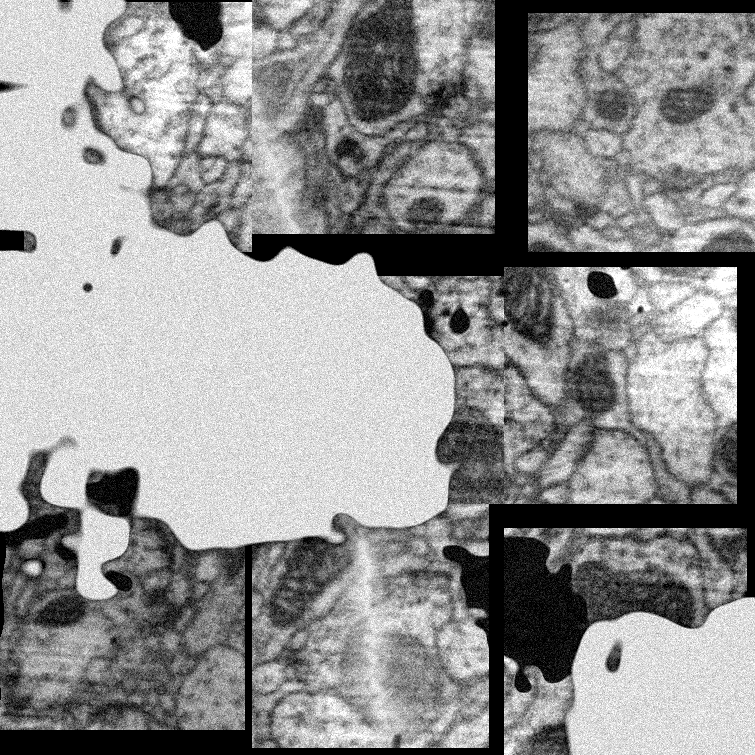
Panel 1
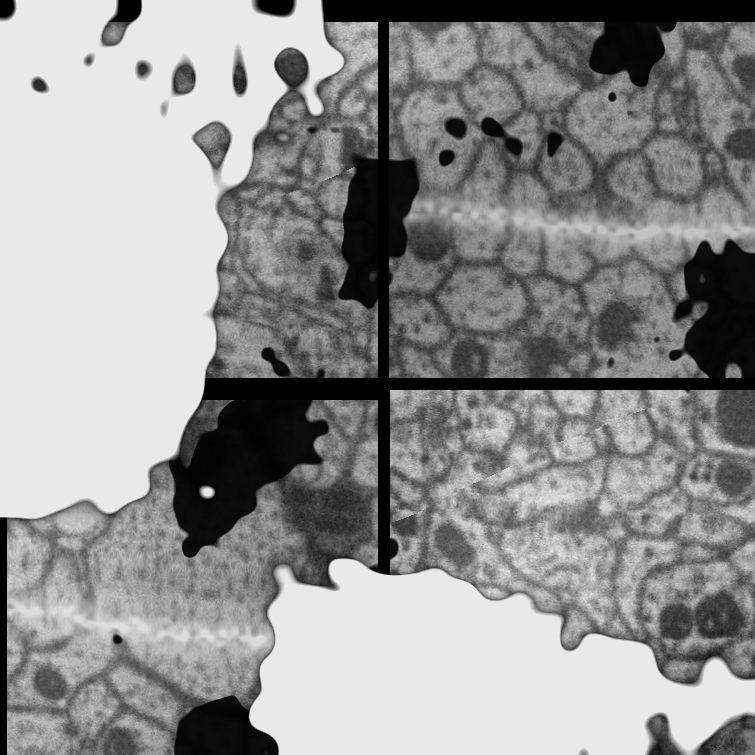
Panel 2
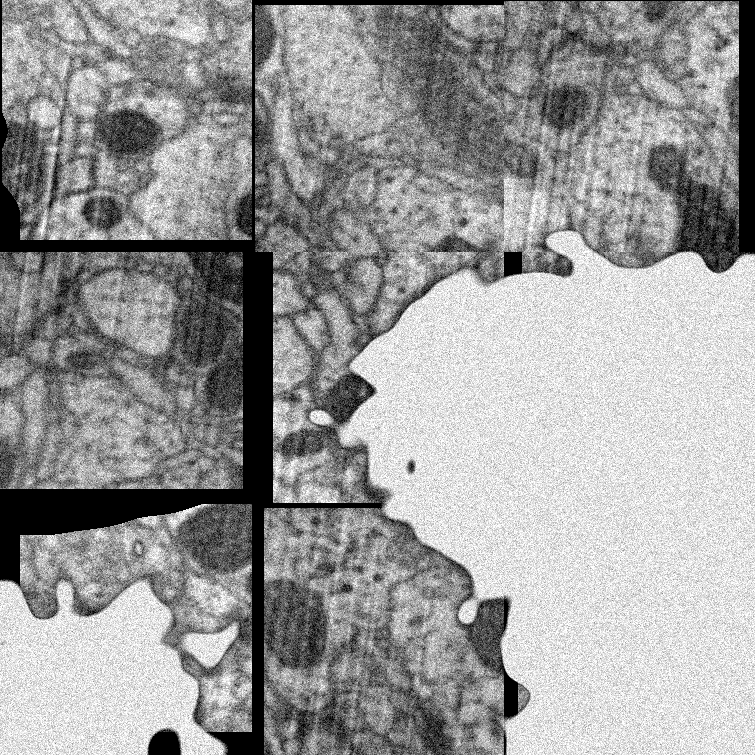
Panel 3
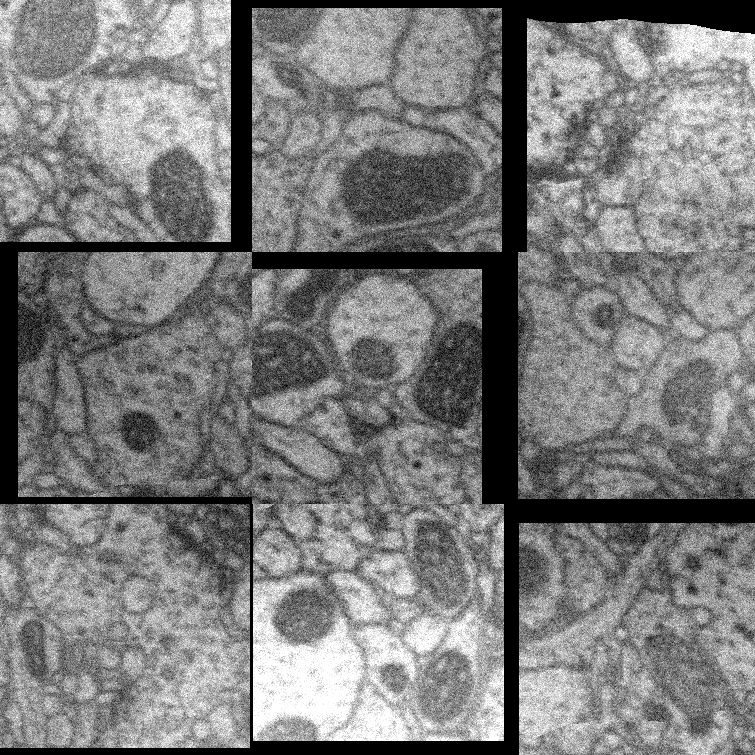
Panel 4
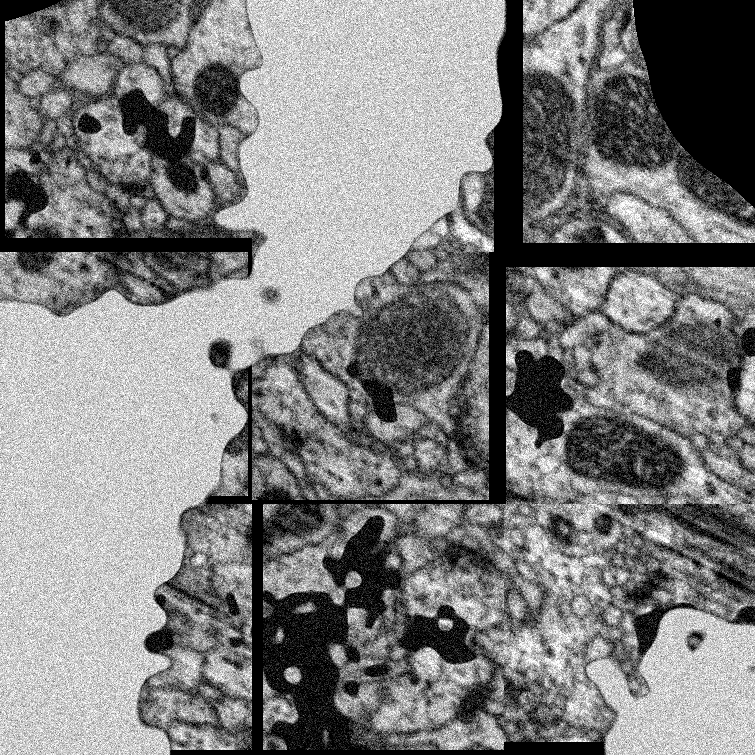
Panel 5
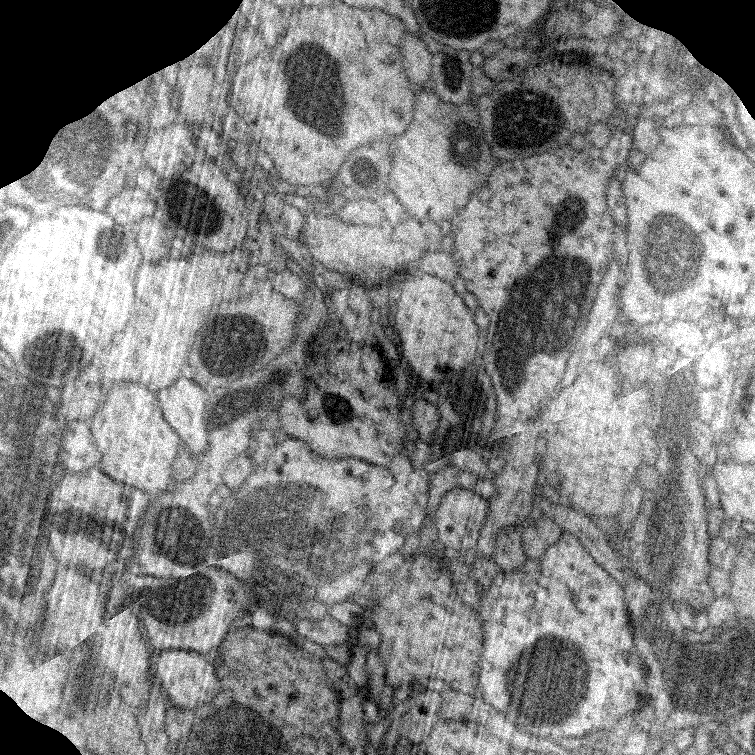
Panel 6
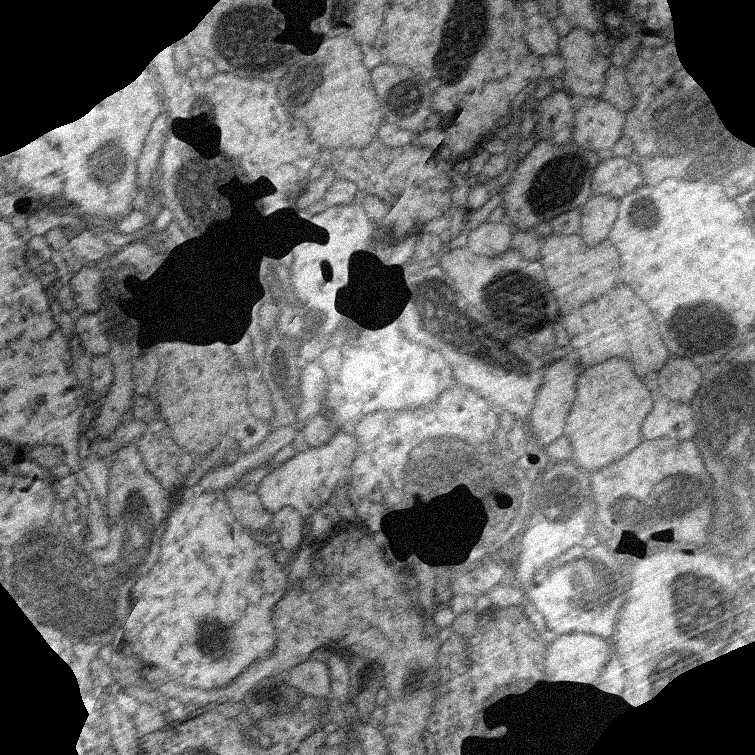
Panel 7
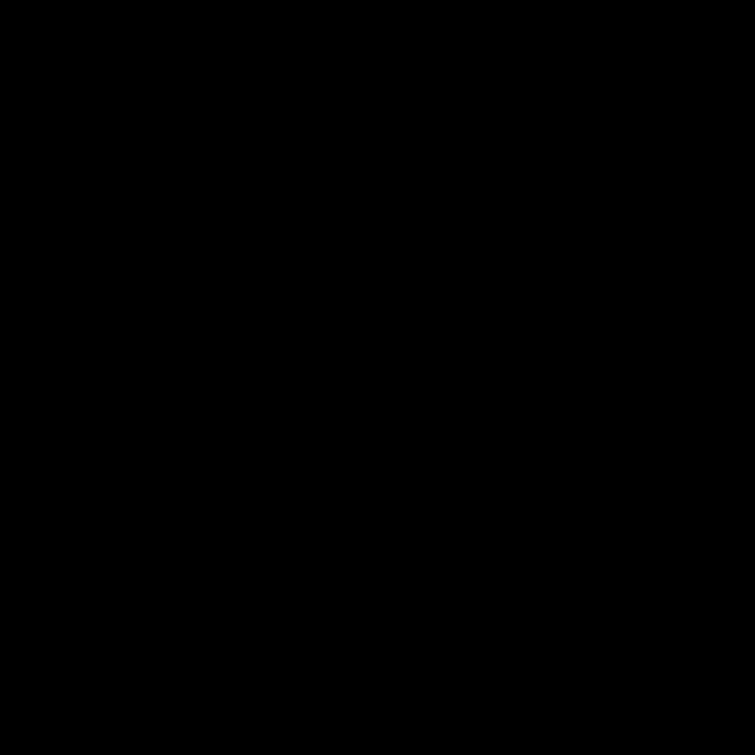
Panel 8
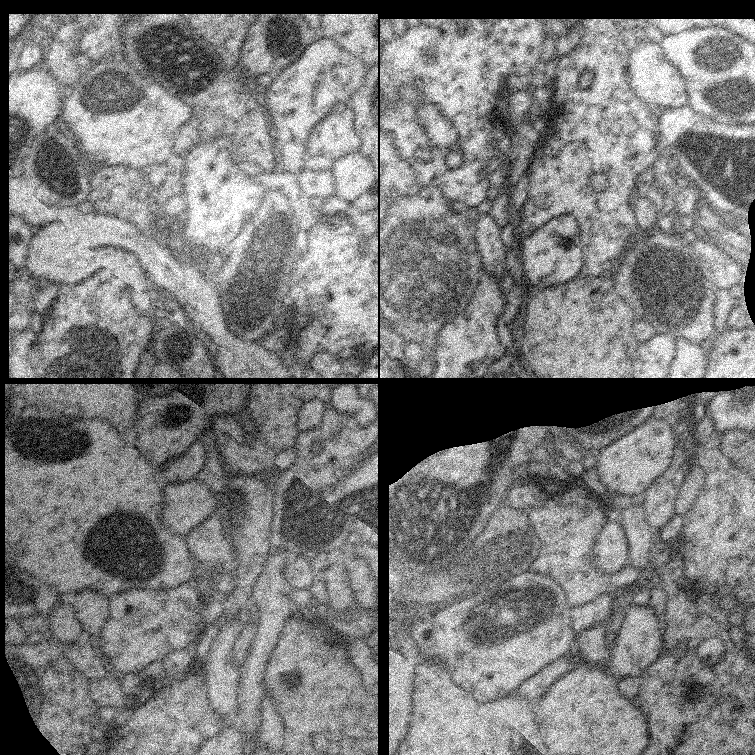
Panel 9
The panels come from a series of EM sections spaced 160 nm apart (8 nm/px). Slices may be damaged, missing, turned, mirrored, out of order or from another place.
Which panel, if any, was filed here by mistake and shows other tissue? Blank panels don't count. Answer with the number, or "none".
2

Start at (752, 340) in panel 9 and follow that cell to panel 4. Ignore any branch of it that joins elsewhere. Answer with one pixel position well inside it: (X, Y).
(723, 283)

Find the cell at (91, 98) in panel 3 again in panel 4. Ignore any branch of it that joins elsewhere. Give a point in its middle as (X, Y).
(276, 552)

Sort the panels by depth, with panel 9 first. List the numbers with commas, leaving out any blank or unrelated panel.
9, 4, 5, 1, 7, 6, 3

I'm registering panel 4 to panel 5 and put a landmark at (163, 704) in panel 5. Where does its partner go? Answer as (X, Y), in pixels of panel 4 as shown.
(650, 221)

